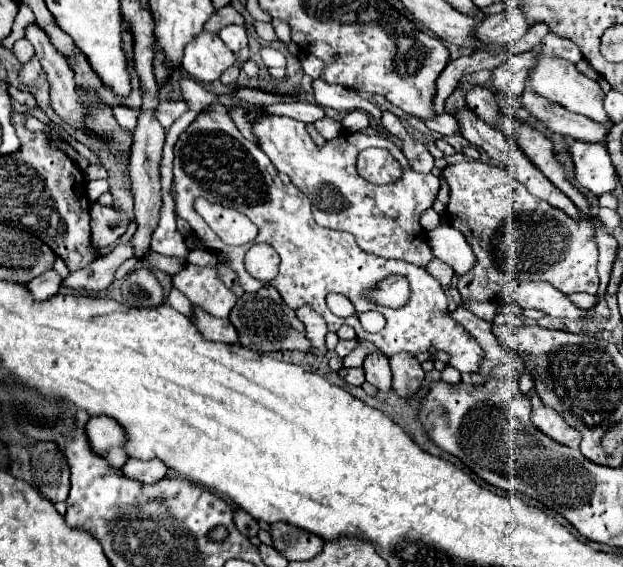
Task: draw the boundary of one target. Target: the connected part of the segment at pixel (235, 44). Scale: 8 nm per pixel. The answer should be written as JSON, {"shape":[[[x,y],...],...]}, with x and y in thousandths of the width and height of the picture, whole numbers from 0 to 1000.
{"shape":[[[361,46],[352,56],[352,67],[364,78],[364,85],[371,85],[377,95],[390,85],[396,85],[396,53],[393,46]]]}

